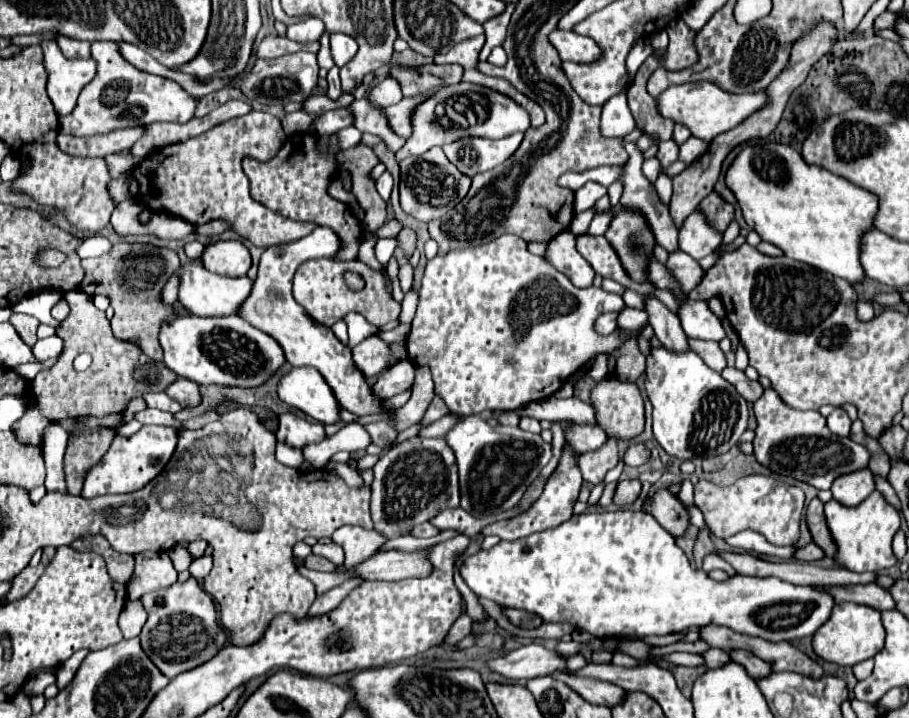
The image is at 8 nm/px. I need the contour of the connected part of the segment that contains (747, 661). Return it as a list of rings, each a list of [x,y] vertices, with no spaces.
[[[735,649],[735,651],[731,651],[729,655],[731,655],[733,661],[745,665],[747,673],[749,673],[753,679],[763,679],[763,677],[767,677],[767,675],[773,673],[773,667],[771,667],[767,661],[761,661],[759,657],[755,657],[755,655],[749,653],[749,651]]]

